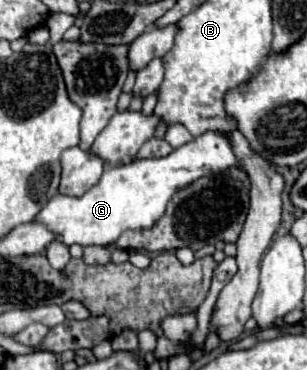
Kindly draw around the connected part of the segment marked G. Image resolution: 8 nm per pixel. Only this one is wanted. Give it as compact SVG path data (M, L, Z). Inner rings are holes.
M206 130L184 146L174 148L168 156L136 158L126 166L106 168L100 182L94 184L94 188L90 188L82 198L56 194L48 200L46 208L42 208L36 220L48 228L54 228L54 232L58 232L58 240L68 246L112 244L126 230L152 228L162 218L172 196L184 190L188 184L202 176L226 172L232 166L240 168L240 162L234 154L228 132Z

